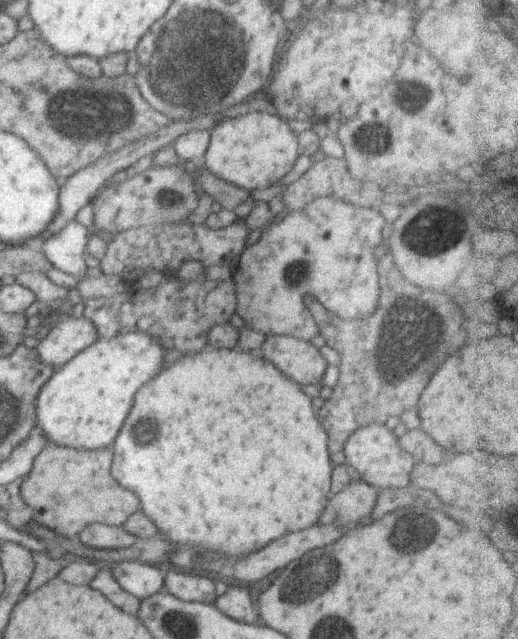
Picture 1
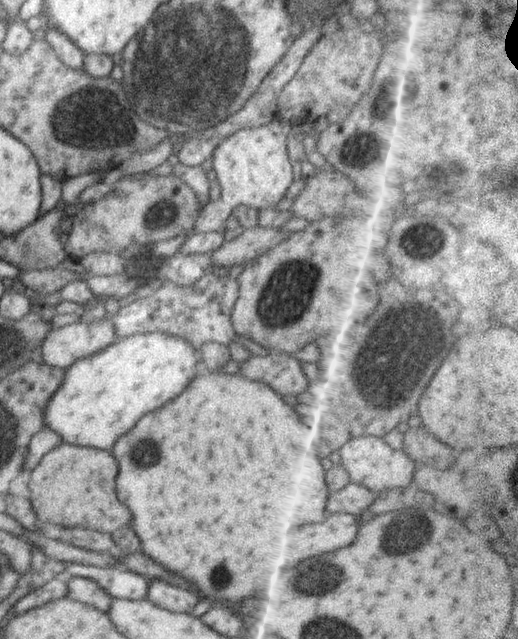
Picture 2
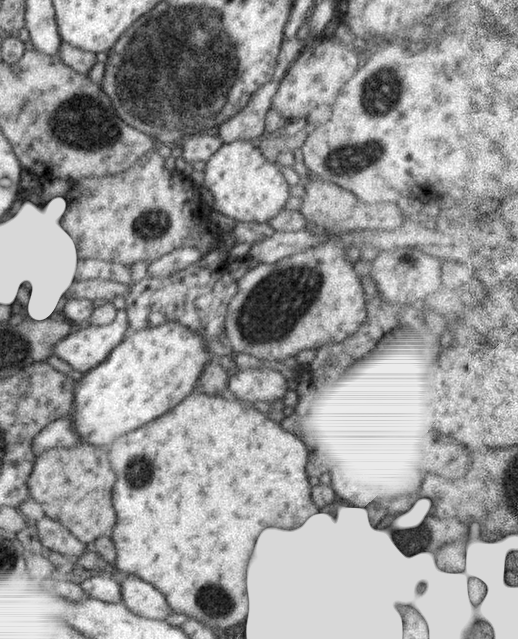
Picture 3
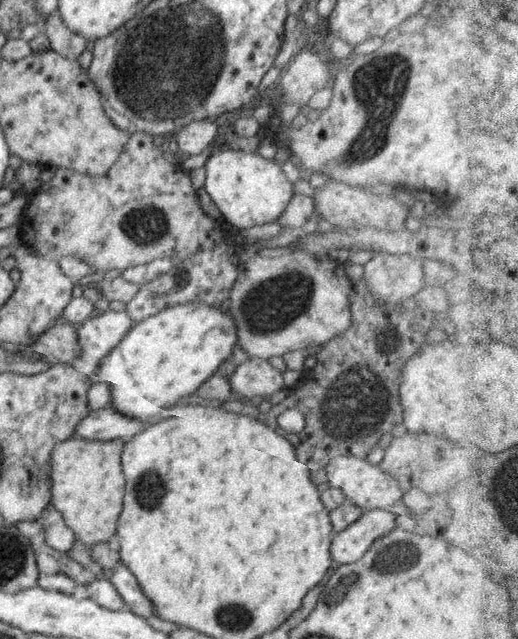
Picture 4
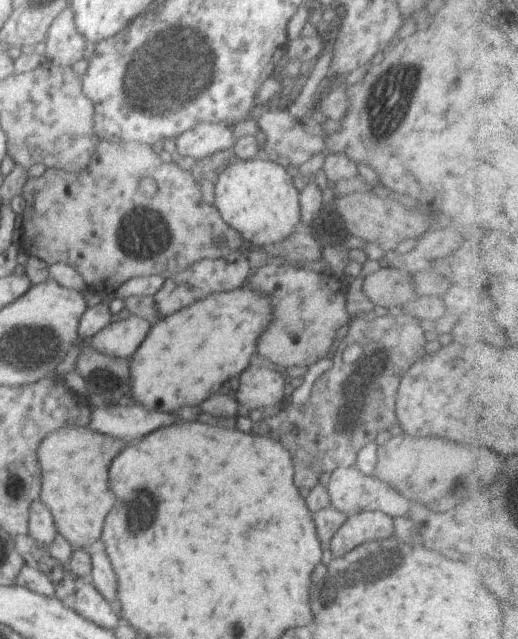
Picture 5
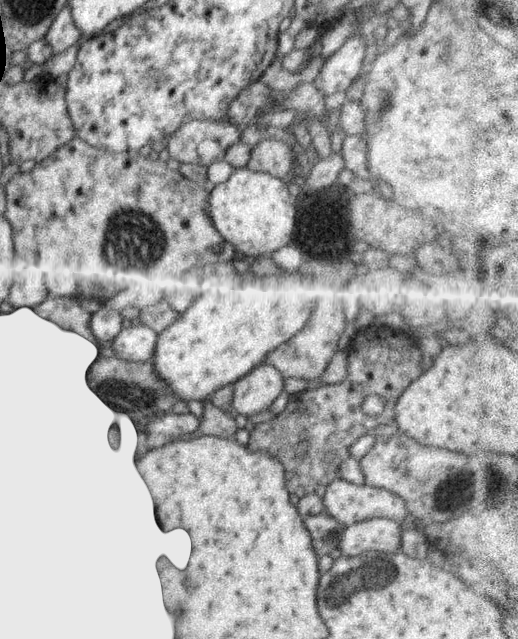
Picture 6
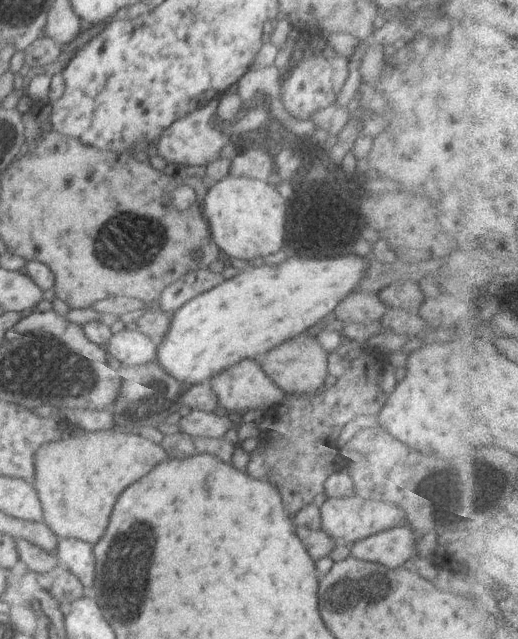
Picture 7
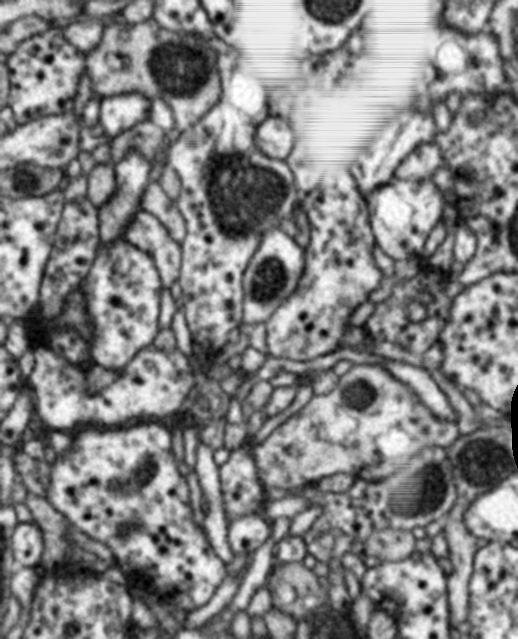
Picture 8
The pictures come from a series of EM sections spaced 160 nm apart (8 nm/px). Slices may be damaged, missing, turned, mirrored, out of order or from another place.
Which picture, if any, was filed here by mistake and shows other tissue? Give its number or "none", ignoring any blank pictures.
8

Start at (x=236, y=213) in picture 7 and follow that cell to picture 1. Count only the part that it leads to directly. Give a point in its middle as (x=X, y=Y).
(x=256, y=152)

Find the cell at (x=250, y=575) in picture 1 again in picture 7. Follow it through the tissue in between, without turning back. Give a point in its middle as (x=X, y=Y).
(x=391, y=550)

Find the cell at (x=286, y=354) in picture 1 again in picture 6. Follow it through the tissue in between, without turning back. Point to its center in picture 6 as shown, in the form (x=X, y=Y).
(x=254, y=394)

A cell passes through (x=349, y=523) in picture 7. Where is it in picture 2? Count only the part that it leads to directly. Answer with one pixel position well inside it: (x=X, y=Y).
(x=371, y=463)

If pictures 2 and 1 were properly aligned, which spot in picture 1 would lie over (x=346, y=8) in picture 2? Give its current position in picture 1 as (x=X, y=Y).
(x=347, y=3)

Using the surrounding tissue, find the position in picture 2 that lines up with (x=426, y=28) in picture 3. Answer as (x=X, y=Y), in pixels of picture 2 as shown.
(x=433, y=15)

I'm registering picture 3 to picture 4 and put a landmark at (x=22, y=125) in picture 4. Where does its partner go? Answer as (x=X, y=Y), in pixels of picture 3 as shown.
(x=22, y=135)

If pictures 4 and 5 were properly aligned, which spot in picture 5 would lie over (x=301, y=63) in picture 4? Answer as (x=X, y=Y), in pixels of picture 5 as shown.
(x=308, y=66)

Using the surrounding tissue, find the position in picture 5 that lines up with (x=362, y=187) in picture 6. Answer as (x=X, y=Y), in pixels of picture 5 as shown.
(x=366, y=187)

